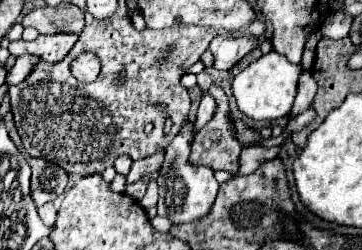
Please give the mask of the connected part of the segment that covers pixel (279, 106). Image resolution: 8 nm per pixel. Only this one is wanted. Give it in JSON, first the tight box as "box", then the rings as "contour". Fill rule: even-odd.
{"box":[233,50,303,120],"contour":[[[275,50],[263,54],[259,60],[251,62],[245,70],[241,70],[233,80],[233,94],[239,110],[253,120],[277,120],[287,116],[291,112],[297,94],[301,72],[303,72],[301,64],[289,62],[285,56],[281,56]]]}

